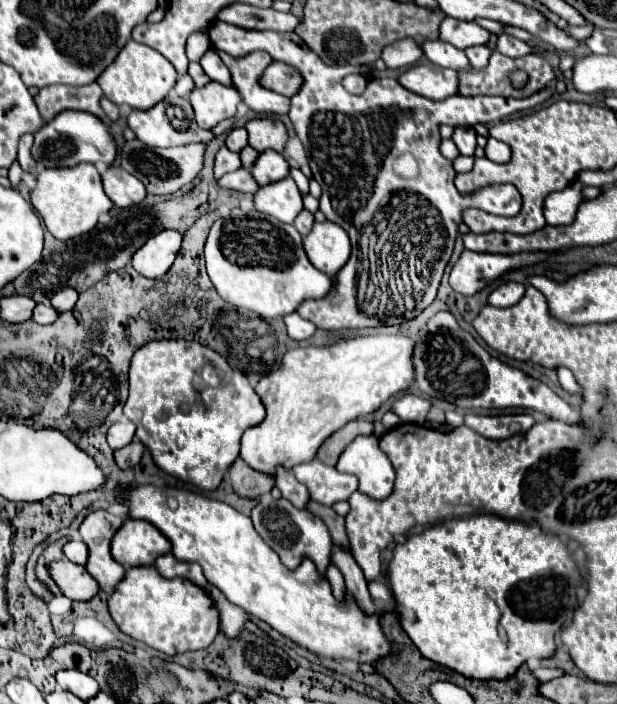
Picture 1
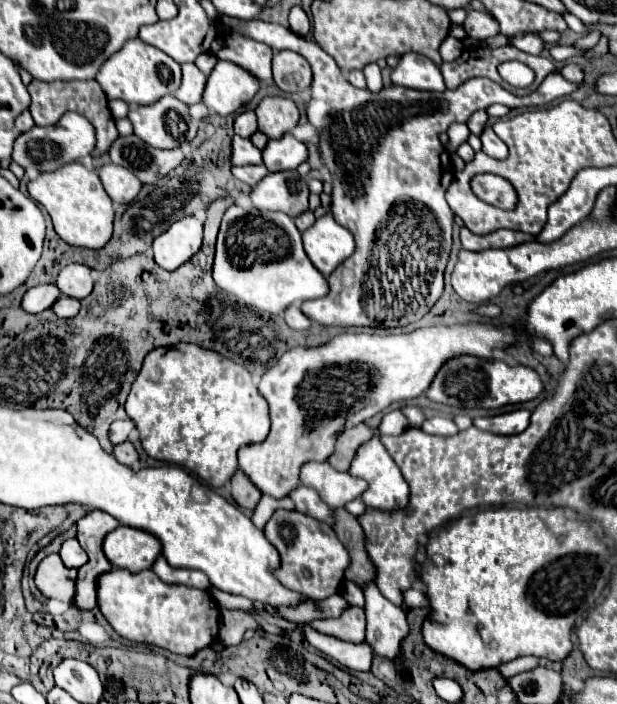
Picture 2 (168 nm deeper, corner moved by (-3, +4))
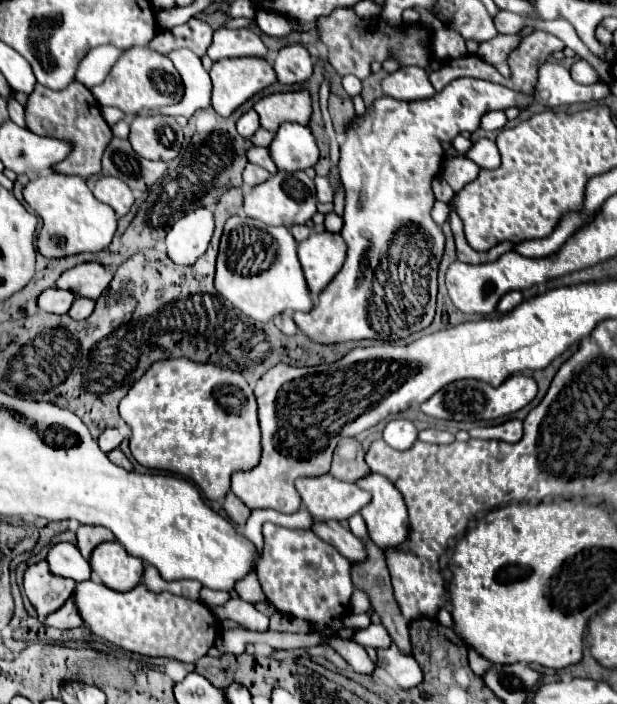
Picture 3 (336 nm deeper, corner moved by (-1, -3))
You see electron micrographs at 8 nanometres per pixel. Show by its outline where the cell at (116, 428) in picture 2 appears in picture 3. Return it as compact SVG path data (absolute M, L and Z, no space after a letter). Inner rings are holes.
M108 428L108 430L98 438L100 450L106 452L106 454L112 452L112 450L116 450L116 448L120 446L120 442L122 442L122 436L120 436L120 432L114 430L114 428Z

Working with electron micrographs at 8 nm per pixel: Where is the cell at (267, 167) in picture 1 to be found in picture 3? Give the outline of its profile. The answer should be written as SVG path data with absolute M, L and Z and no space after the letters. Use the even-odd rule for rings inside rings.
M286 122L270 144L270 156L282 172L306 170L318 162L318 148L308 126Z

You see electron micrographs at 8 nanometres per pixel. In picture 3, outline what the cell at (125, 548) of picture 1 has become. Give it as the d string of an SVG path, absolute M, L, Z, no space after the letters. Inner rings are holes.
M104 542L90 556L94 574L112 590L128 592L142 580L144 562L122 550L120 542Z

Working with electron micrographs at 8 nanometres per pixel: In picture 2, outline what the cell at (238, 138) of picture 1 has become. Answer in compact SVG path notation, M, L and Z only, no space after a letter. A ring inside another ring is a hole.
M244 111L234 121L234 131L240 137L250 137L256 129L258 129L258 125L256 125L256 113L254 111Z

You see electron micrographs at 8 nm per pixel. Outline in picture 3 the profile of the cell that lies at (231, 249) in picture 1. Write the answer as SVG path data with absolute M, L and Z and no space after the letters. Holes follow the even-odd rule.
M230 216L220 240L214 278L216 290L240 312L258 322L268 322L284 310L312 310L314 298L306 286L296 246L298 244L286 226L266 226L264 222L246 216Z

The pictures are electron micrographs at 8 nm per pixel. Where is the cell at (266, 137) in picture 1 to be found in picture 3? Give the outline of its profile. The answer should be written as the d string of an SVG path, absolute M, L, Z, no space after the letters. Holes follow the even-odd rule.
M308 92L270 94L260 98L254 104L254 110L260 116L260 126L272 134L276 134L278 126L284 122L298 122L306 126L312 114L310 94Z

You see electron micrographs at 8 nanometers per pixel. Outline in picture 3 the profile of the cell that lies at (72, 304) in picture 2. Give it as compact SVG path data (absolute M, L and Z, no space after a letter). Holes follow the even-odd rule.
M76 296L74 298L74 306L70 306L70 310L68 310L68 316L74 318L74 320L84 320L84 318L88 318L92 314L92 310L94 310L94 302L92 300Z

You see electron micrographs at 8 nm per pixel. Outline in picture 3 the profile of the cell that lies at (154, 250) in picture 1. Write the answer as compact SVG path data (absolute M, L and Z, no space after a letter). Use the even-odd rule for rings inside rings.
M198 208L180 218L166 236L168 258L178 266L194 264L204 252L212 238L214 220L212 212Z

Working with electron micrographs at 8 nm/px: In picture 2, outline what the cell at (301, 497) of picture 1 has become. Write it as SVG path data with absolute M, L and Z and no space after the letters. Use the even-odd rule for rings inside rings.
M300 485L298 491L294 491L290 495L290 499L296 503L296 511L308 515L308 517L314 517L322 523L328 523L328 525L334 525L334 509L328 507L318 495L316 491L312 491L310 487L304 487Z

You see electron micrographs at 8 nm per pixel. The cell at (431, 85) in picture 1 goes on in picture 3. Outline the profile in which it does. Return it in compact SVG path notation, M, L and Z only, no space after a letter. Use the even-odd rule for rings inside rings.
M400 66L382 80L382 90L386 96L398 100L424 100L436 94L428 72L418 66Z

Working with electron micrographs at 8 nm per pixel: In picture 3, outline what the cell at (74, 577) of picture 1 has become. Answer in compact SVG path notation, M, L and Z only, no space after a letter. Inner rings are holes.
M46 560L28 566L28 570L24 572L24 592L38 610L40 618L46 618L54 610L58 610L74 592L74 586L76 586L74 580L50 574Z

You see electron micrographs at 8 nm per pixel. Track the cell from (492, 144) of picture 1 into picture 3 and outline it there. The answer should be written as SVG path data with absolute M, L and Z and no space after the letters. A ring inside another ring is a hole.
M480 138L470 148L470 152L466 156L470 160L474 160L480 168L498 168L500 166L500 154L498 154L496 142L494 140L488 140L488 138Z

